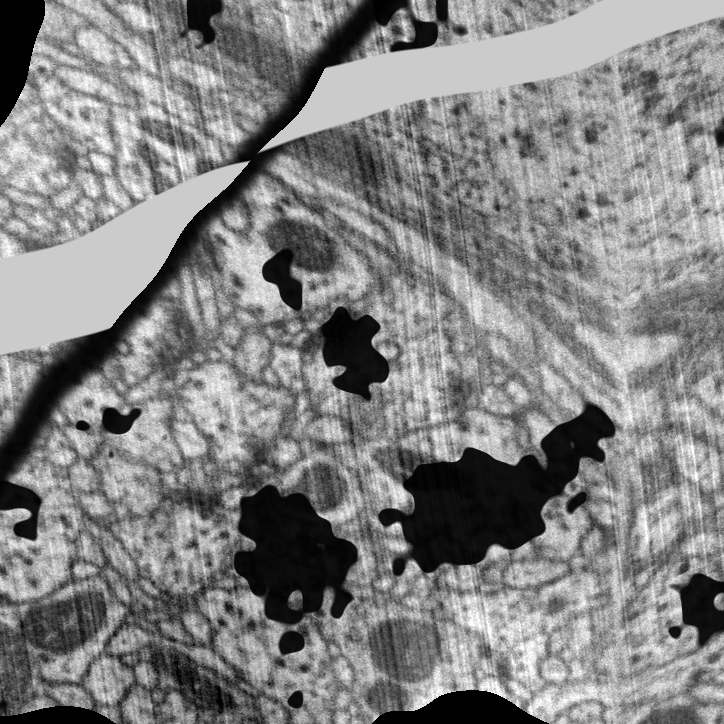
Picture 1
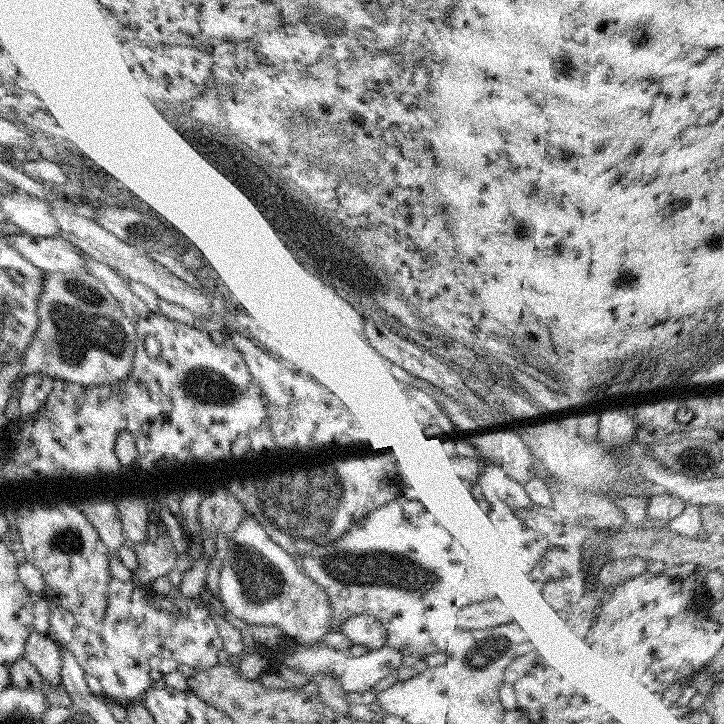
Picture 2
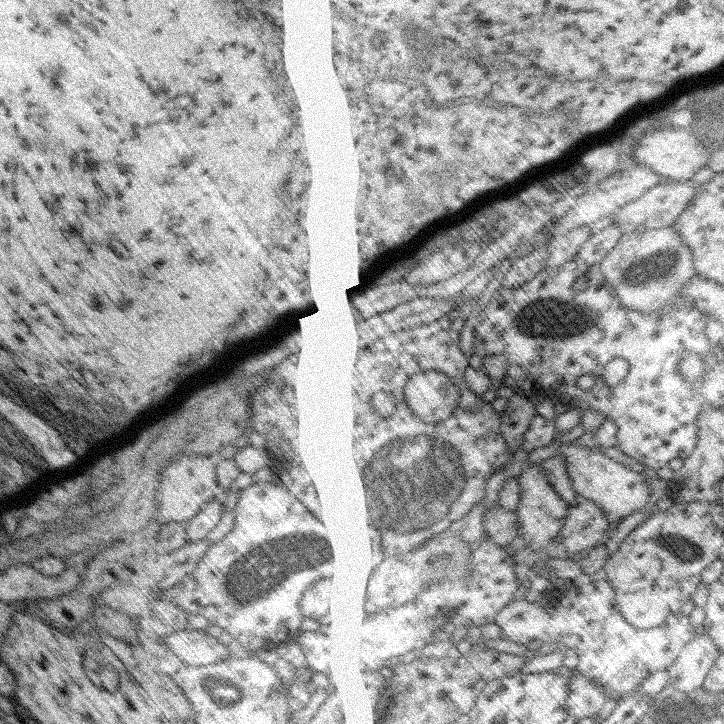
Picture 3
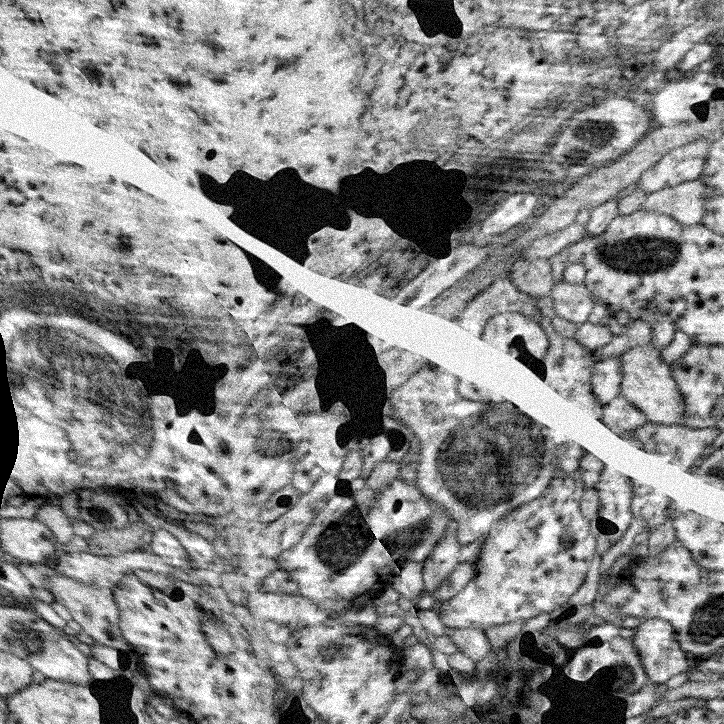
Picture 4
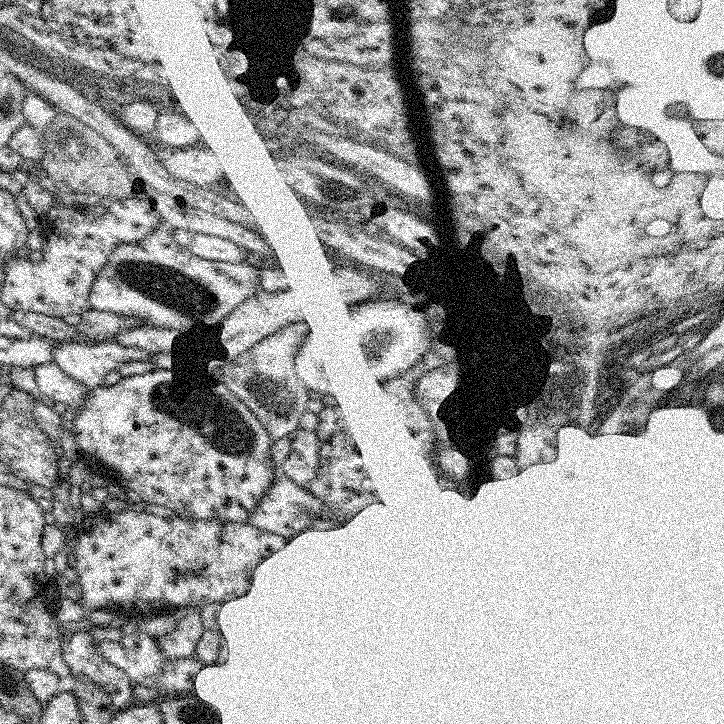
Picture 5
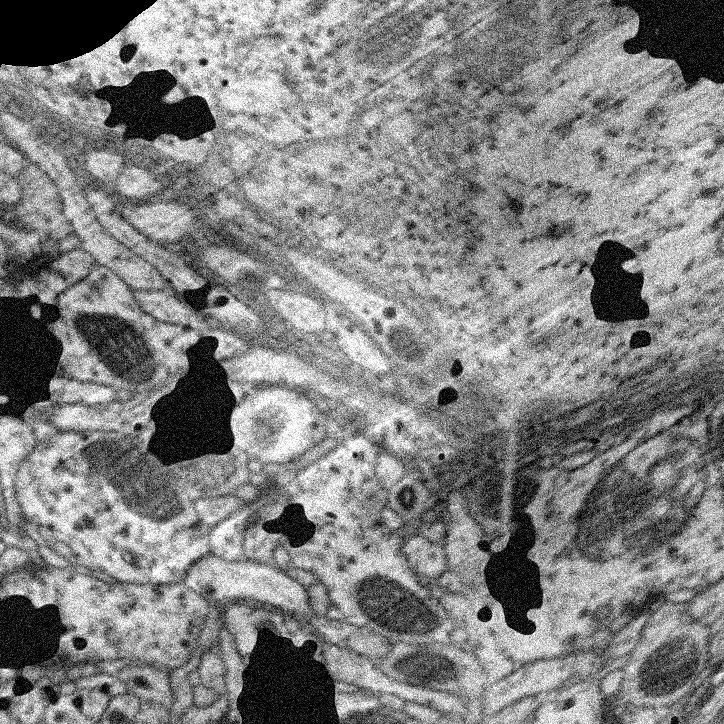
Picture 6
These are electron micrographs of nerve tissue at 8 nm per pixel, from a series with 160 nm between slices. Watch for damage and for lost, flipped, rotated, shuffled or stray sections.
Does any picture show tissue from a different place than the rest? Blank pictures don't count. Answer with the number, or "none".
none

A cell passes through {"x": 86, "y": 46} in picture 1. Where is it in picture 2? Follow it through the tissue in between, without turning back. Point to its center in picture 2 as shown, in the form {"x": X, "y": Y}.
{"x": 33, "y": 217}

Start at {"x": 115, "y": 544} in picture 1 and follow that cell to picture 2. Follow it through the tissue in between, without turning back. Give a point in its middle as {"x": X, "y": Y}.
{"x": 74, "y": 677}

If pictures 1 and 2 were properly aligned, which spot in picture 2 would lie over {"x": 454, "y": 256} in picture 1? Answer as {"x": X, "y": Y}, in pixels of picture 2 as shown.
{"x": 414, "y": 356}

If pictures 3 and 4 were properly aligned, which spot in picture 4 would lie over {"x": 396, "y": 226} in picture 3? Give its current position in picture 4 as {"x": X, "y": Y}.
{"x": 439, "y": 150}

